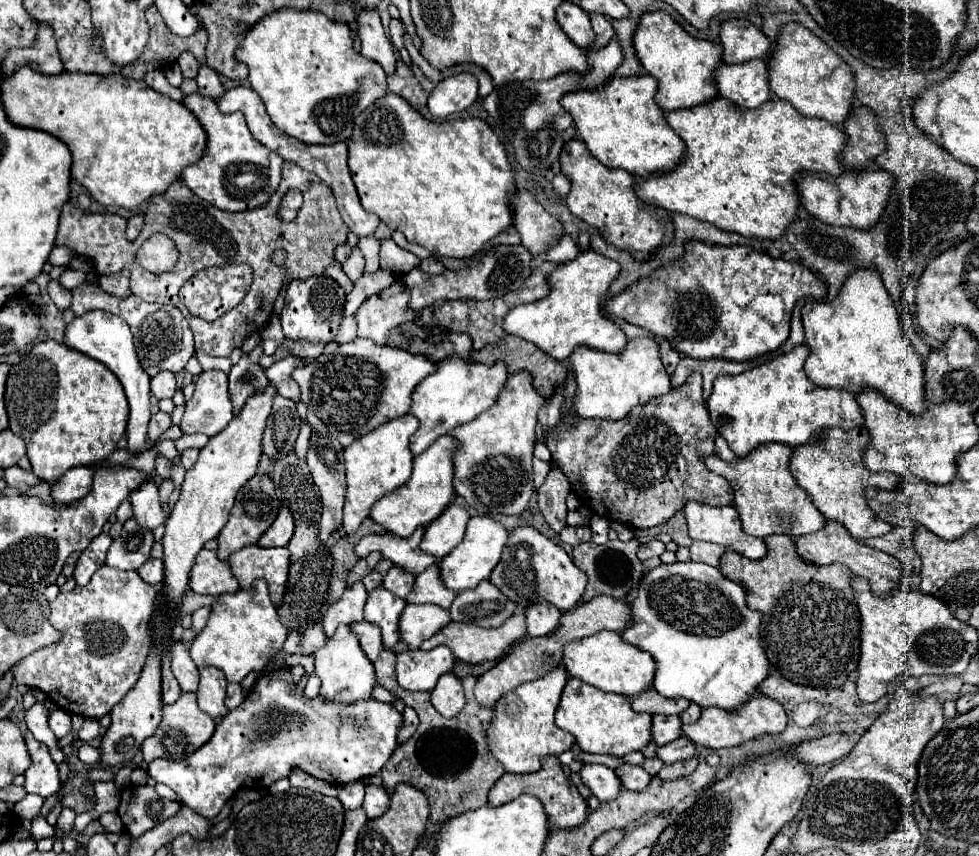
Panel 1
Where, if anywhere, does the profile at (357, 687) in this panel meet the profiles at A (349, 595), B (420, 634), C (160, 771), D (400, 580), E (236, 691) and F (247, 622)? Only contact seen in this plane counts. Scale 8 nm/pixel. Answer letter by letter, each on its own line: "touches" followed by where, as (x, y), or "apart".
A: touches (337, 627)
B: apart
C: touches (341, 701)
D: apart
E: apart
F: apart

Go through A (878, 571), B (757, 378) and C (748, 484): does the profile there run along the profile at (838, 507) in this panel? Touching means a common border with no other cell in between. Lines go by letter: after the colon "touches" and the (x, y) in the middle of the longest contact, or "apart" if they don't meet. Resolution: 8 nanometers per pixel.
A: touches (845, 528)
B: touches (841, 428)
C: touches (802, 488)

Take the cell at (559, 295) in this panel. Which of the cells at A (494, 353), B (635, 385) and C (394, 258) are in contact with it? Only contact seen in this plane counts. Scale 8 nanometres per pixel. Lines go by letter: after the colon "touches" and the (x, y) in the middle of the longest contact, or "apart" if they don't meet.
A: touches (536, 346)
B: touches (596, 349)
C: apart

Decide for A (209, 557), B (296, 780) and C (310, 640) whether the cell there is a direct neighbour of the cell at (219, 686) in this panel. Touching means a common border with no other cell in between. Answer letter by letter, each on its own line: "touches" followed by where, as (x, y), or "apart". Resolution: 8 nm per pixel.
A: apart
B: apart
C: apart

